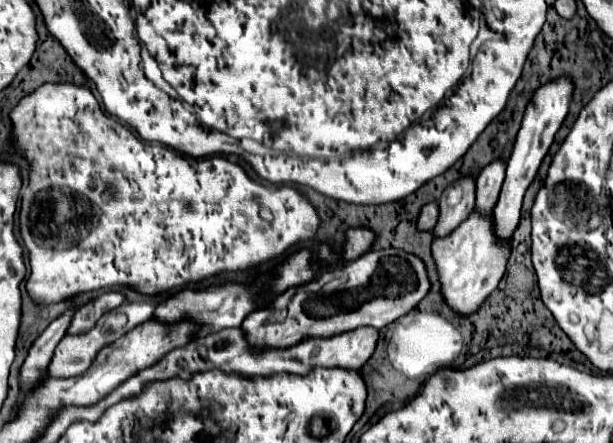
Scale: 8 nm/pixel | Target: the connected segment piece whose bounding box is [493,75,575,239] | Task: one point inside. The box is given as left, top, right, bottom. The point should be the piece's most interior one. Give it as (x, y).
(545, 114)

